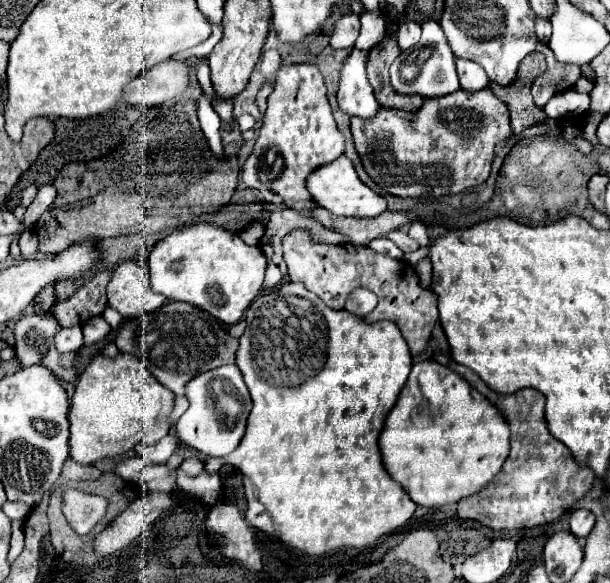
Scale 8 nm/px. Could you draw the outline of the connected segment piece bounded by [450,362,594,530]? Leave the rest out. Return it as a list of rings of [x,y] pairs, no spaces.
[[[456,362],[450,366],[462,374],[480,394],[484,394],[510,424],[510,454],[502,470],[492,478],[490,488],[482,488],[476,496],[468,496],[458,502],[458,516],[480,522],[490,530],[520,530],[544,526],[558,520],[564,512],[586,496],[592,488],[594,472],[574,462],[570,450],[550,436],[544,420],[544,396],[538,390],[526,388],[512,396],[502,396],[490,390],[480,376]]]

